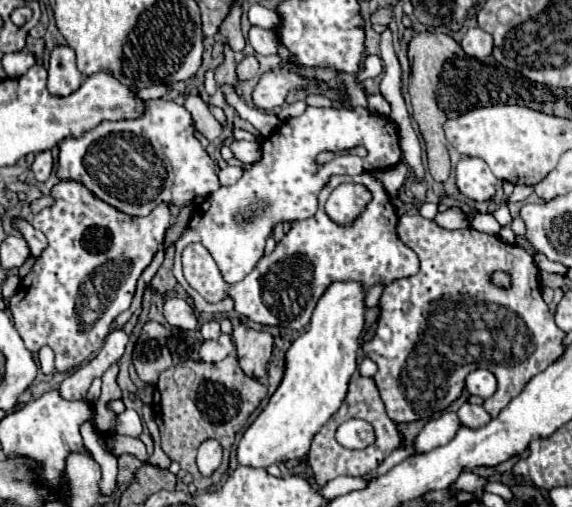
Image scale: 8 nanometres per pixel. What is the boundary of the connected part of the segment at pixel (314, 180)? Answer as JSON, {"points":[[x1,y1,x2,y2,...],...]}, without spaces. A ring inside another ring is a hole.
{"points":[[307,106,307,110,297,116,285,120,277,132,273,132,269,138,265,138,263,144,263,158,253,164,251,170,243,172,243,176,233,186,221,186,217,192,207,196,203,204,197,206,187,230,181,234,181,238,175,242,175,266,173,274,177,282,183,286,183,290,193,298,197,312,229,312,233,310,233,302,225,300,225,304,209,304,197,290,189,288,183,268,181,268,181,252,187,244,199,242,203,244,211,256,215,258,221,274,225,280,243,280,259,262,265,250,265,240,271,232,271,228,277,222,283,220,297,220,297,218,309,218,317,210,317,194,321,192,325,180,323,180,323,166,317,166,315,158,319,152,343,152,337,156,345,156,349,150,363,146,367,148,371,156,371,170,383,170,391,168,399,162,401,150,399,150,399,134,395,126,389,122,389,118,369,112,361,106,349,106,349,108,315,108],[261,204,259,212,253,212,245,224,237,224,237,216,241,212,249,212,247,206]]}

